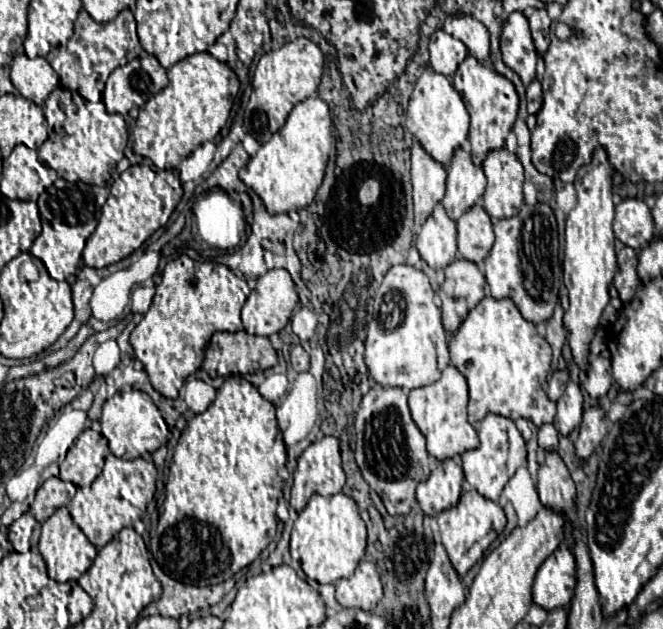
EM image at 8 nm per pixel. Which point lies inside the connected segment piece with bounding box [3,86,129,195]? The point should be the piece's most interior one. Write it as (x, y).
(85, 143)

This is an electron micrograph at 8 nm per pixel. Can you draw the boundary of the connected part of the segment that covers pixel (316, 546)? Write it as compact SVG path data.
M343 493L329 497L313 495L293 525L290 553L292 557L299 557L301 569L309 579L317 583L335 583L343 577L351 577L357 563L365 555L366 543L366 525L359 517L357 503L351 497Z

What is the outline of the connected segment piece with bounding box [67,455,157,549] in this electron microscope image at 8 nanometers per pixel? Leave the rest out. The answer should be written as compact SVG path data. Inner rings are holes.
M107 455L103 473L91 486L78 487L67 509L73 521L79 525L79 529L87 535L87 539L97 549L101 549L115 537L119 529L131 527L133 521L137 521L145 513L145 507L154 499L156 478L157 469L152 462L145 461L141 457L125 461L115 455Z

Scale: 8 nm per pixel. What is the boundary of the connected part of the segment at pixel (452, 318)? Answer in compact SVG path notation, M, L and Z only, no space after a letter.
M463 257L449 263L443 273L445 281L439 287L439 297L443 303L443 327L453 333L469 309L473 309L485 297L485 277L473 261Z

